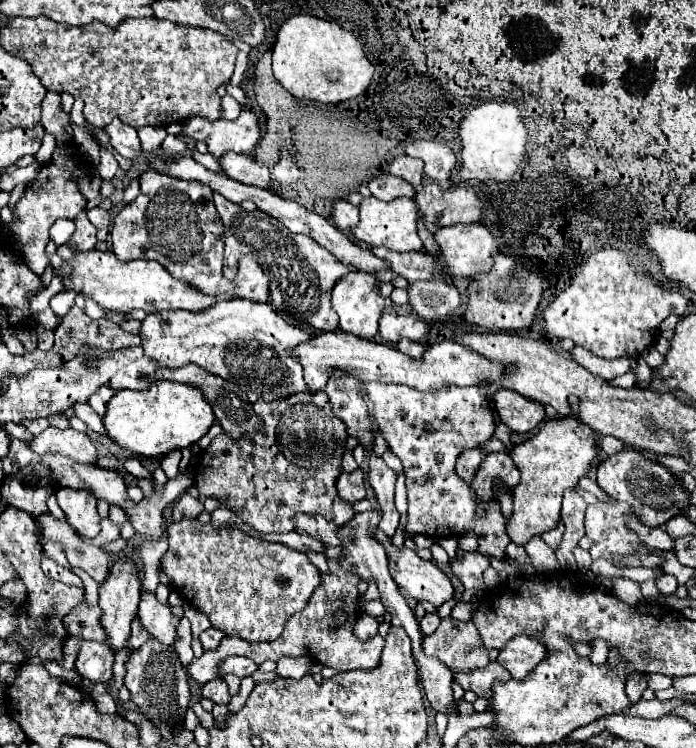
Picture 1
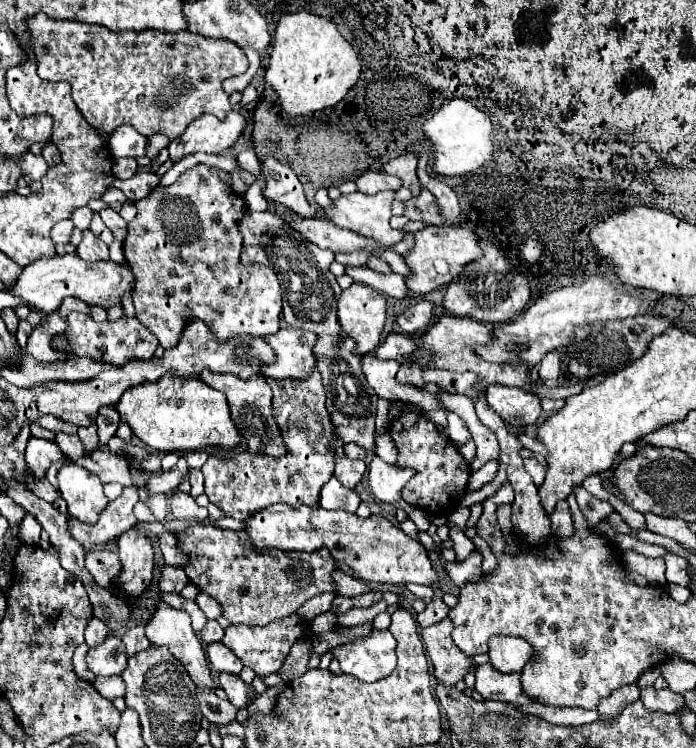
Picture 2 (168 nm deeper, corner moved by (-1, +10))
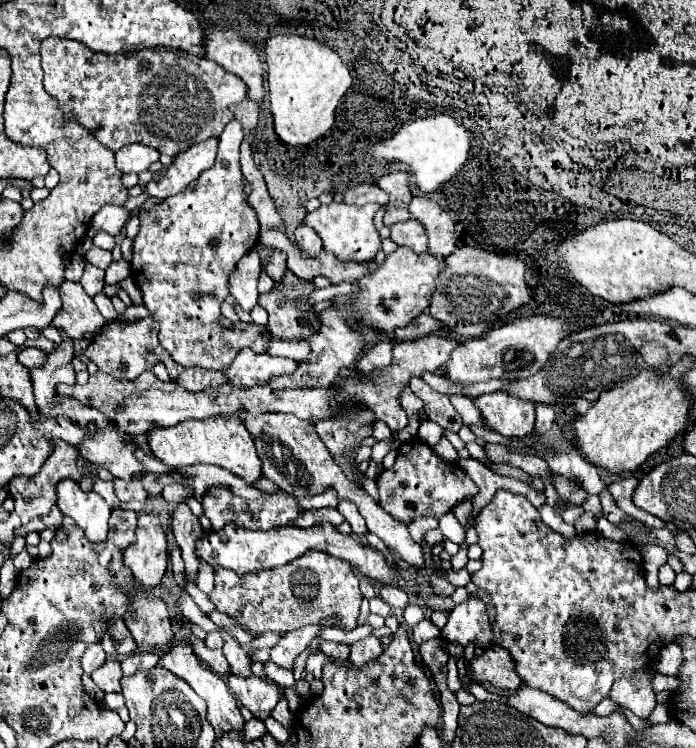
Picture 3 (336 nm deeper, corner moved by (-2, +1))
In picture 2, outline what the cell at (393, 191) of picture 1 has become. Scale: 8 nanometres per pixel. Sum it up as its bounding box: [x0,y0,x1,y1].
[355,172,401,194]

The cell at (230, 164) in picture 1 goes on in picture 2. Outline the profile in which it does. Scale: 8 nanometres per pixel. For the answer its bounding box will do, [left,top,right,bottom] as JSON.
[261,158,317,218]

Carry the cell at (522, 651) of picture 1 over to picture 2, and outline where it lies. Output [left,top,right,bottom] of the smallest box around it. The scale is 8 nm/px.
[489,636,533,674]

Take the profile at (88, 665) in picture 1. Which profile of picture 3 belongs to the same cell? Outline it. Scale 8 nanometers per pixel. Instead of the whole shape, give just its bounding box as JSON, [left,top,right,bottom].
[92,659,122,691]

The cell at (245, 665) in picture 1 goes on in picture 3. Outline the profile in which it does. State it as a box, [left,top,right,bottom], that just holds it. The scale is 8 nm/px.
[194,639,230,675]

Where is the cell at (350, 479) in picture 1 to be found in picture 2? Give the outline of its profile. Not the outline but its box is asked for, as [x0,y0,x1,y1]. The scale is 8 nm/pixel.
[319,476,359,512]

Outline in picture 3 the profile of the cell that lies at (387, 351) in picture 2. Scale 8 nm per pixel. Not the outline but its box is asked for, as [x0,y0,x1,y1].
[356,341,392,373]

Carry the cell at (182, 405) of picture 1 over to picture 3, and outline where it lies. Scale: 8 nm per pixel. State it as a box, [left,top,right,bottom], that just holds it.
[148,417,260,483]

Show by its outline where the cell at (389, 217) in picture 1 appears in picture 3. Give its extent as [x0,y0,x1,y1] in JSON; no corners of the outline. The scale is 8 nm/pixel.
[304,201,382,261]

